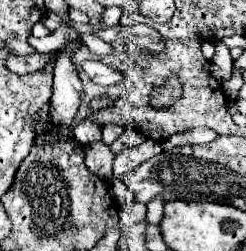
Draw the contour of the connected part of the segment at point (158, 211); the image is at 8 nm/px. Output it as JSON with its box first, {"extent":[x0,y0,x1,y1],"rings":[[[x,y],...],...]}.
{"extent":[146,197,164,225],"rings":[[[156,197],[156,199],[152,199],[152,201],[150,201],[150,205],[148,205],[148,211],[146,211],[146,219],[148,219],[148,223],[150,223],[150,225],[160,225],[162,217],[164,217],[162,199],[160,199],[160,197]]]}

